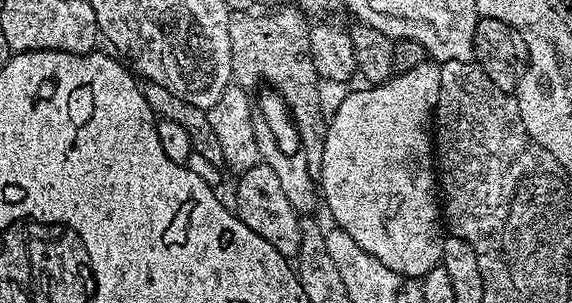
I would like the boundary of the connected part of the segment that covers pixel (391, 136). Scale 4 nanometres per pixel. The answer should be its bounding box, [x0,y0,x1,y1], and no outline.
[318,62,444,278]

